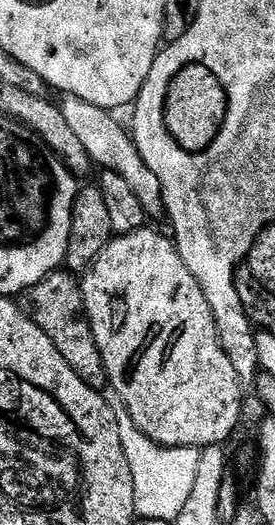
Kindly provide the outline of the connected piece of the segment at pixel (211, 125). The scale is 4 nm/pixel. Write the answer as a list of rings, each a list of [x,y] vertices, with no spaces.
[[[187,61],[177,69],[183,69],[183,75],[177,77],[169,95],[169,109],[167,109],[169,131],[165,129],[165,133],[175,143],[175,149],[183,153],[201,153],[207,151],[209,145],[213,143],[211,139],[217,133],[219,123],[223,119],[225,99],[217,81],[211,77],[211,71],[203,61]]]

